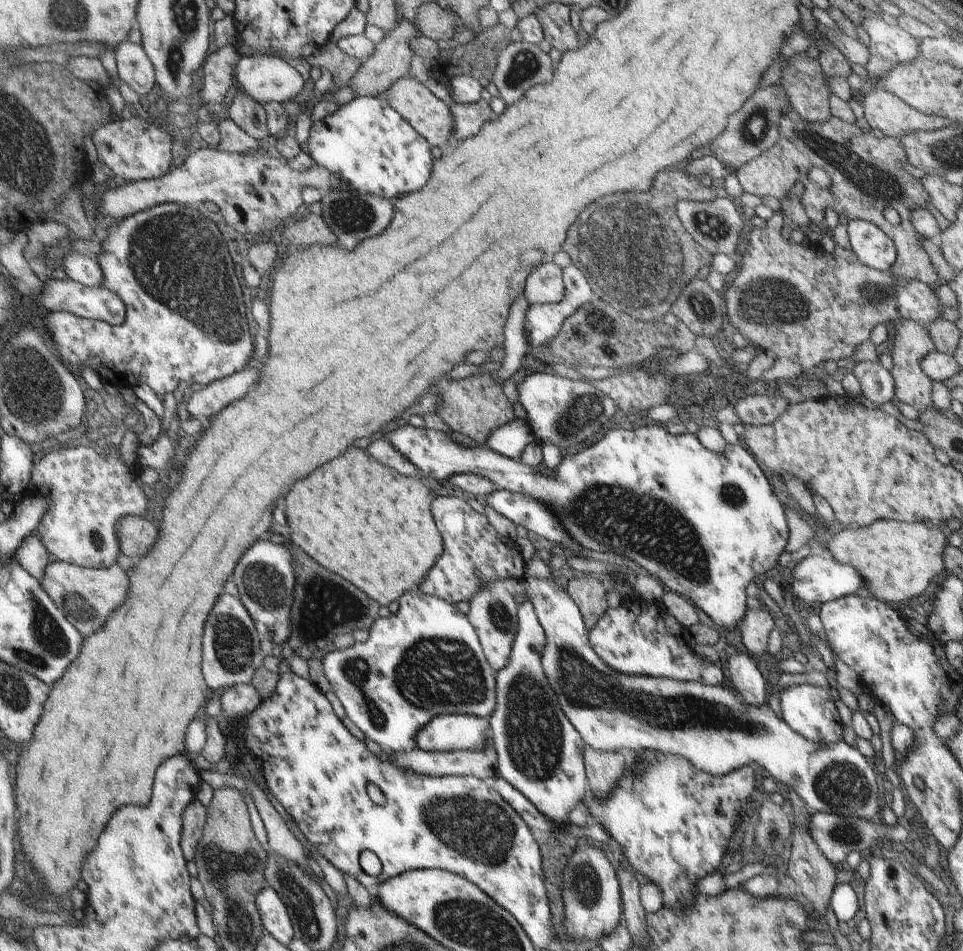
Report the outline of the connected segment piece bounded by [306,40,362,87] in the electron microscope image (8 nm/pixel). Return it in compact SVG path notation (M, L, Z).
M332 40L319 52L306 60L313 66L326 66L334 72L336 80L340 86L351 86L351 81L356 77L356 72L360 69L362 60L357 60L344 53L338 43Z

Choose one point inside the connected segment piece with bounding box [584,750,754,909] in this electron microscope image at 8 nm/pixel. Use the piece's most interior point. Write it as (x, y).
(674, 824)

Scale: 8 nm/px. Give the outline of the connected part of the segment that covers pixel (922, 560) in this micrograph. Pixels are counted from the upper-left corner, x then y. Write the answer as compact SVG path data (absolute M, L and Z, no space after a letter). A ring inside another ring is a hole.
M880 519L868 527L840 527L828 537L829 546L827 555L833 557L840 563L848 563L861 572L867 580L867 586L863 594L870 594L877 598L882 598L892 605L912 600L920 594L926 592L926 588L942 570L944 570L943 553L946 549L946 536L939 530L937 523L932 528L928 528L924 522L906 523L896 519Z

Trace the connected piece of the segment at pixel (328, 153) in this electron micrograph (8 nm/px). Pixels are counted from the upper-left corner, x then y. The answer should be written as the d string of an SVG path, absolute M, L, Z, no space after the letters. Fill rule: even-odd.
M381 96L357 97L349 104L341 106L325 120L312 123L308 141L311 157L315 163L334 175L339 175L344 181L347 180L357 192L395 200L404 194L411 194L424 188L424 184L434 173L435 160L431 154L430 143L400 112L395 110L387 98Z

